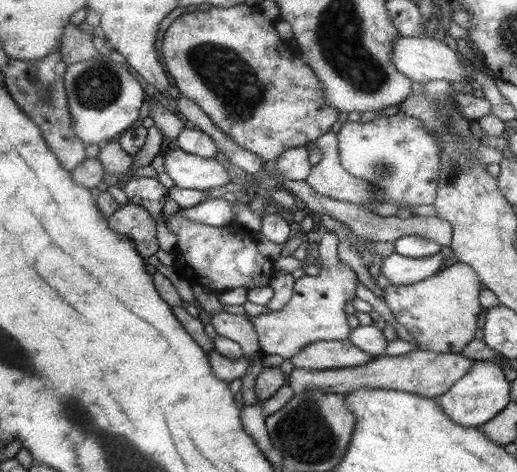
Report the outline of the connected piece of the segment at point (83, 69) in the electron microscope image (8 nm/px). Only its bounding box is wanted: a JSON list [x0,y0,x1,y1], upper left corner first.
[64,55,144,147]

